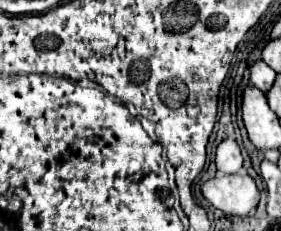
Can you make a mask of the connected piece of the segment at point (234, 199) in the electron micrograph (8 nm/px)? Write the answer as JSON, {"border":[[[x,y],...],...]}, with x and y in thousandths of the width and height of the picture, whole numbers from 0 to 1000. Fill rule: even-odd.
{"border":[[[769,758],[719,801],[726,853],[811,931],[883,931],[925,870],[925,827],[890,758]]]}

